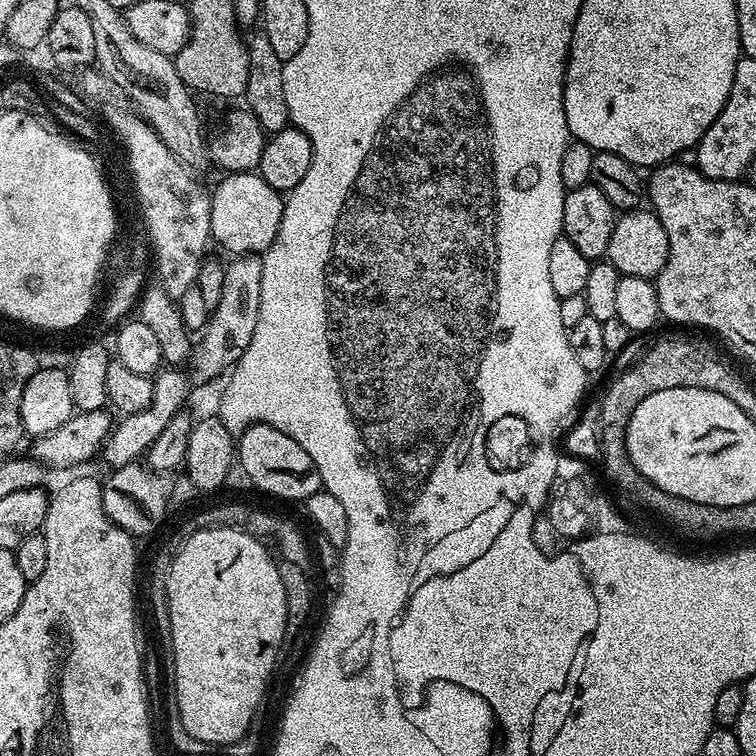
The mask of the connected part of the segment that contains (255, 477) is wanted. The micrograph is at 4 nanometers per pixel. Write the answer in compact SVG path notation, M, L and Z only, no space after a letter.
M251 424L239 433L238 468L258 489L284 500L303 502L323 489L314 458L310 458L310 454L306 454L290 434L269 424Z

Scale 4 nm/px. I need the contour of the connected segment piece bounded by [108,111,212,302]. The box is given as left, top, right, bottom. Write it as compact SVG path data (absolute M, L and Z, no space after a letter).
M135 111L132 112L112 112L108 116L108 124L128 155L128 168L132 171L136 200L140 203L140 212L148 227L147 243L155 259L156 256L160 259L154 264L155 275L156 272L160 275L159 283L173 301L179 302L186 290L196 287L200 265L206 259L204 251L212 240L212 198L209 189L204 189L196 181L199 179L192 169L187 168L168 149L166 142L147 120Z

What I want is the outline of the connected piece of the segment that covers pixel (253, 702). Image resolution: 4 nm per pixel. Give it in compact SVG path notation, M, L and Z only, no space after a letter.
M220 527L193 532L188 538L189 540L177 550L176 557L171 557L167 579L167 606L173 642L173 668L176 671L176 704L174 708L181 716L183 726L198 740L200 745L223 744L223 746L229 746L242 739L252 722L257 719L256 711L260 708L260 699L263 698L264 691L268 688L268 679L272 676L272 667L276 664L276 658L278 659L281 655L280 647L287 624L286 590L283 589L282 580L279 578L277 561L274 559L273 553L250 534L236 528Z

